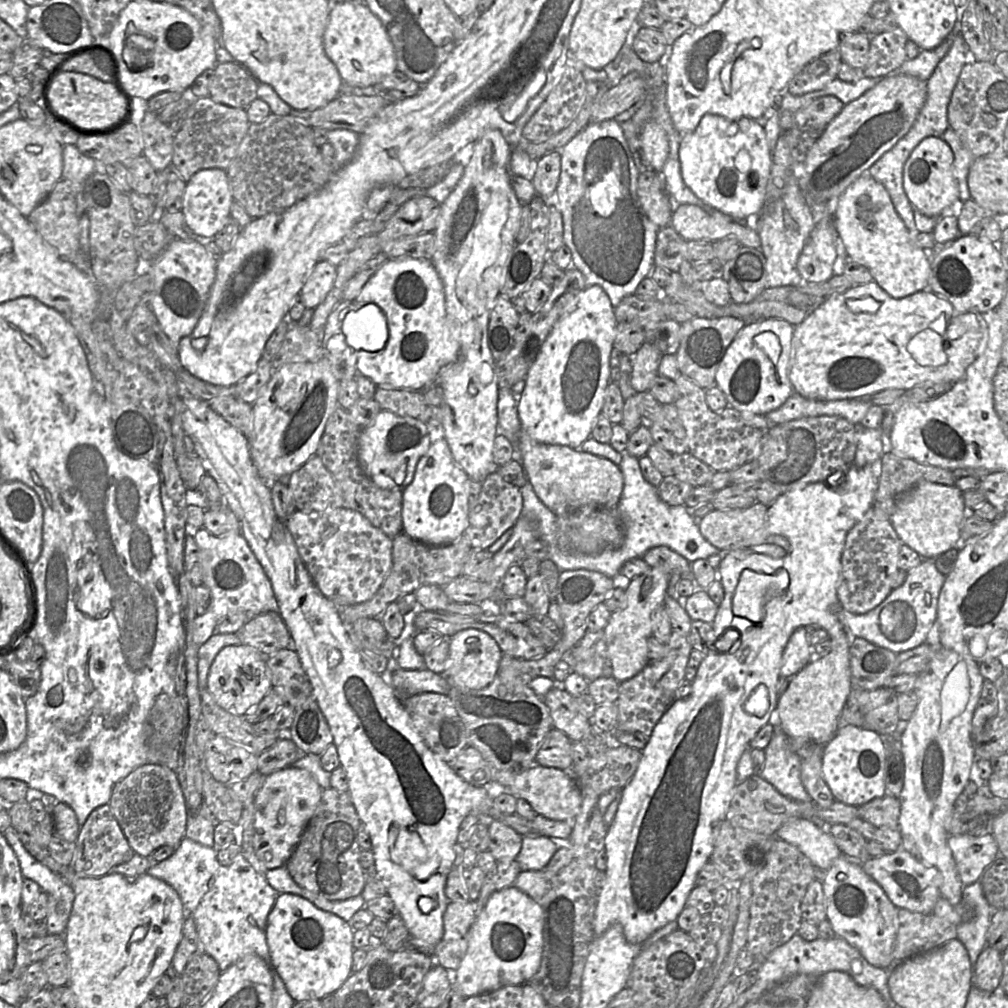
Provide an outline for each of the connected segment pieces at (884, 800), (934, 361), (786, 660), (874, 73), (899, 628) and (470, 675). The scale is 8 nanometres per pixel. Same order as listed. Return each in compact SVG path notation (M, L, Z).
M885 795L859 806L858 817L877 827L899 828L900 811L900 800Z
M926 329L914 336L907 345L912 358L921 366L942 366L948 358L943 349L941 336Z
M807 627L797 628L784 649L780 678L792 678L813 659L813 648L809 643Z
M899 26L892 31L872 36L868 61L862 74L870 78L884 78L897 71L907 59L907 41L907 35Z
M922 559L917 567L907 571L903 584L891 591L886 599L865 614L853 614L842 607L837 617L848 635L863 638L896 654L911 650L927 640L937 620L938 598L946 576L938 571L934 559Z
M477 629L462 630L449 638L449 647L446 668L441 675L450 686L477 690L492 683L497 675L503 653L490 635Z

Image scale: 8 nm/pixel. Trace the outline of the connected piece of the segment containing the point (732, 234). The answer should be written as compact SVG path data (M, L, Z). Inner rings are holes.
M675 204L670 224L685 240L735 238L742 246L761 248L757 231L717 209L710 213L695 204Z

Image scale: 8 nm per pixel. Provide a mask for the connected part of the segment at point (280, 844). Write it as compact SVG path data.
M286 767L264 778L254 797L254 850L267 869L286 865L320 802L322 791L308 771L296 767Z

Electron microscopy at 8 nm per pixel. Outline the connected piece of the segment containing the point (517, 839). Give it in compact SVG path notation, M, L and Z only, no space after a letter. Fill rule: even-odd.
M498 820L489 826L489 851L497 862L515 860L522 845L522 836Z

